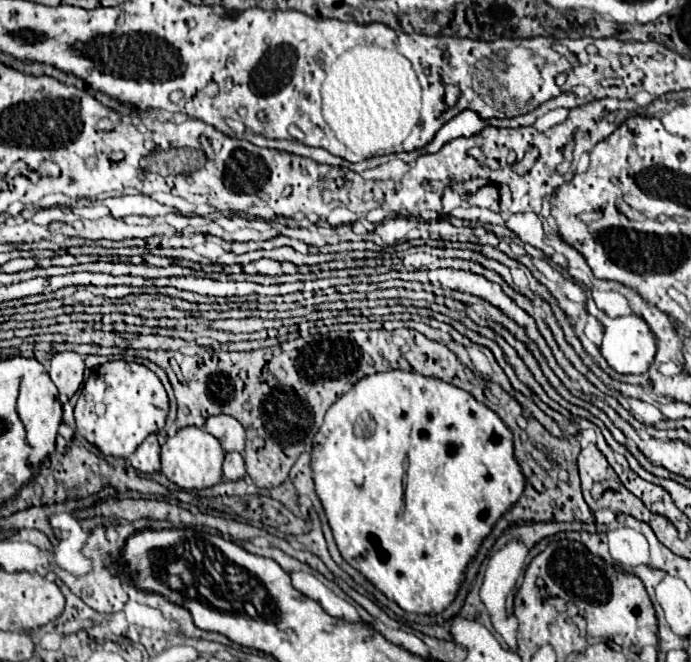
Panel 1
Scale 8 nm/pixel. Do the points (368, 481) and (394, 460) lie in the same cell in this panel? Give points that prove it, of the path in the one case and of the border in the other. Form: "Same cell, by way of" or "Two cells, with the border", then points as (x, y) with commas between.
Same cell, by way of (381, 470)

